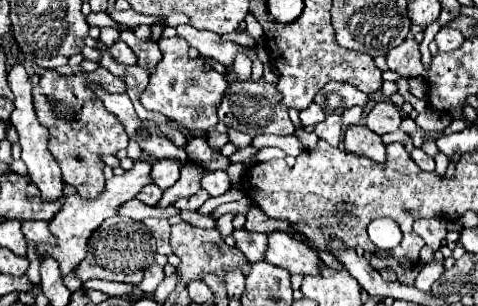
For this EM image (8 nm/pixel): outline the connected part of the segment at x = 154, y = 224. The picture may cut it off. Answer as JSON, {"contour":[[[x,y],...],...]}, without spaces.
{"contour":[[[145,218],[143,224],[151,230],[151,234],[157,240],[157,254],[165,254],[165,256],[173,254],[173,250],[169,246],[169,230],[171,230],[169,222],[163,218]]]}

